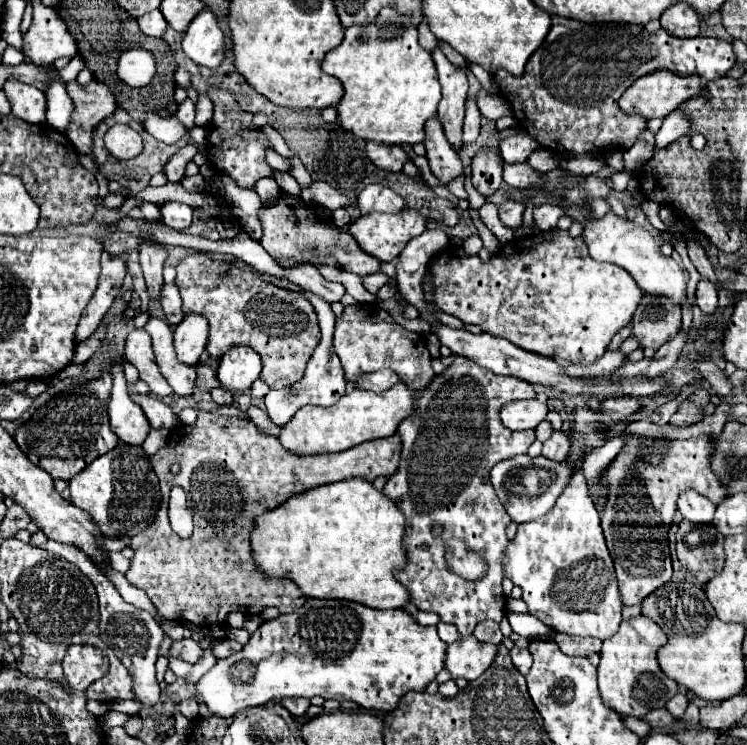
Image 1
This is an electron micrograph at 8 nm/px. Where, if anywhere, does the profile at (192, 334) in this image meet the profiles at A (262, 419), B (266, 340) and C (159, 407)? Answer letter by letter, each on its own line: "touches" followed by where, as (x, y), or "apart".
A: apart
B: touches (208, 324)
C: apart

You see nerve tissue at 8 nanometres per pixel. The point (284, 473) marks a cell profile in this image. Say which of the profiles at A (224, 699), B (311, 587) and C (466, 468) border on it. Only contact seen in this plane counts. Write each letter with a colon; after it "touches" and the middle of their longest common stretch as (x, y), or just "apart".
A: touches (295, 609)
B: touches (280, 505)
C: touches (400, 454)

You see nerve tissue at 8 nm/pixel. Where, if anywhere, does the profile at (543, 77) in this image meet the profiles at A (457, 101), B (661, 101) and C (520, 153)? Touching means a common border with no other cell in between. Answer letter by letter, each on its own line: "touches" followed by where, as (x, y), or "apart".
A: apart
B: touches (646, 74)
C: touches (535, 138)

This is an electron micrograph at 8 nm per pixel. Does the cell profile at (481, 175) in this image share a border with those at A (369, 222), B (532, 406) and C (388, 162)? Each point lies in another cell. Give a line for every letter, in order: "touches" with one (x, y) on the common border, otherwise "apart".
A: apart
B: apart
C: apart

